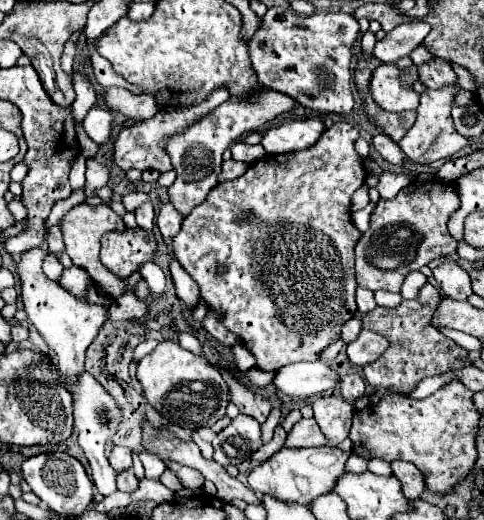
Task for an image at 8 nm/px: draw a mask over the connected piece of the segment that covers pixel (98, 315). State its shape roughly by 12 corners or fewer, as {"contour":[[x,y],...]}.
{"contour":[[46,252],[16,264],[30,324],[56,352],[66,380],[84,372],[86,348],[108,308],[48,280]]}

